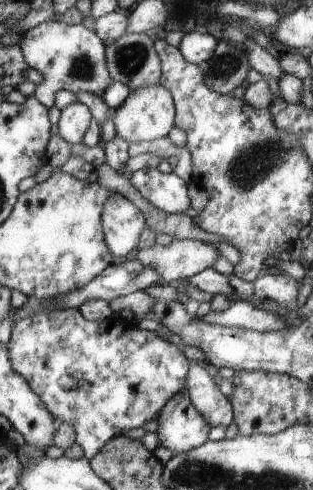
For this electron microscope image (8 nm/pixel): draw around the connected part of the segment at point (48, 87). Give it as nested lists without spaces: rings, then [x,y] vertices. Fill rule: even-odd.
[[[63,21],[48,22],[29,29],[19,40],[19,47],[28,68],[43,75],[43,80],[37,84],[37,89],[31,96],[49,110],[55,106],[56,93],[59,90],[73,93],[85,91],[101,97],[105,89],[113,83],[105,59],[106,46],[94,30],[83,25],[67,25]]]

